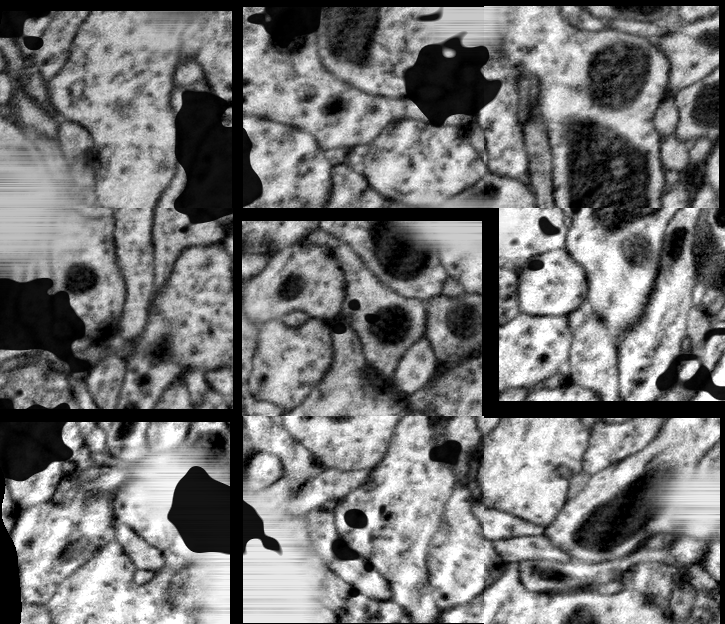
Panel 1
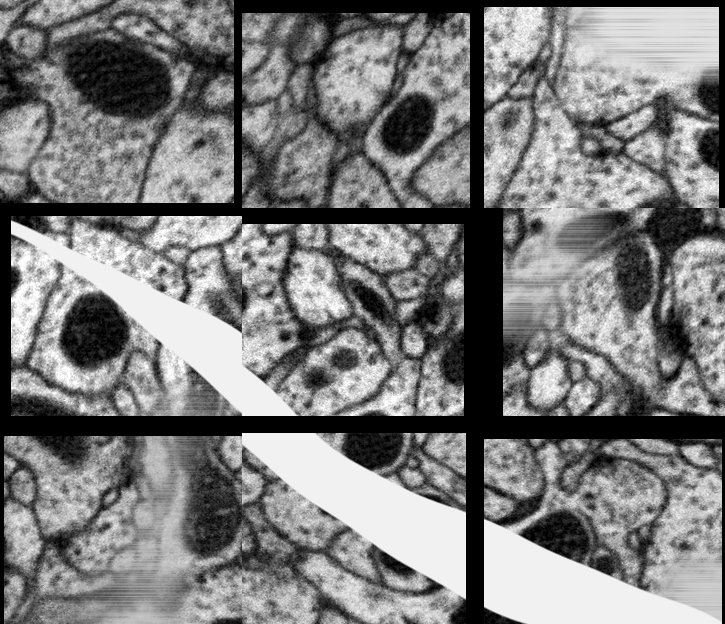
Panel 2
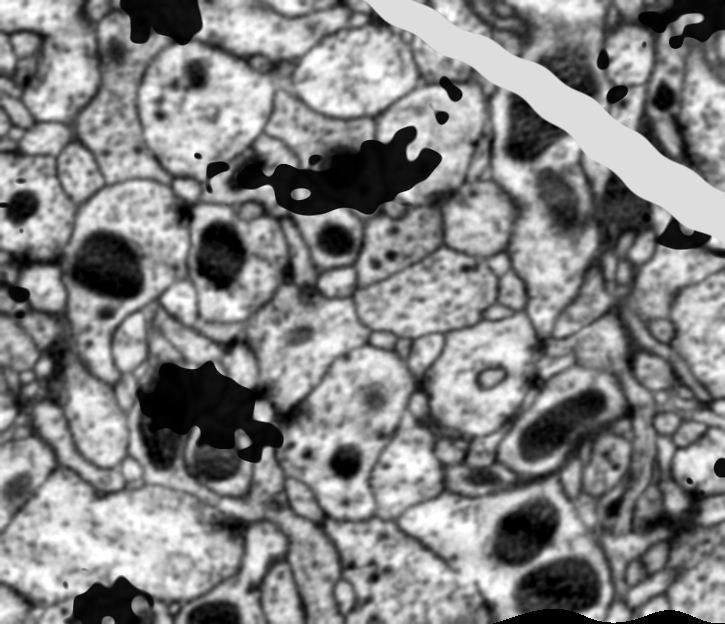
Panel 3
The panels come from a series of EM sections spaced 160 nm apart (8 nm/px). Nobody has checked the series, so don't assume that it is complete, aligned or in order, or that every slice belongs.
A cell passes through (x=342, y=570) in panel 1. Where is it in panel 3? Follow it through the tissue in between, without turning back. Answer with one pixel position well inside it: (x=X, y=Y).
(x=302, y=499)

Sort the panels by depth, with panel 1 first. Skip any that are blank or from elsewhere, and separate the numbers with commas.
1, 3, 2

